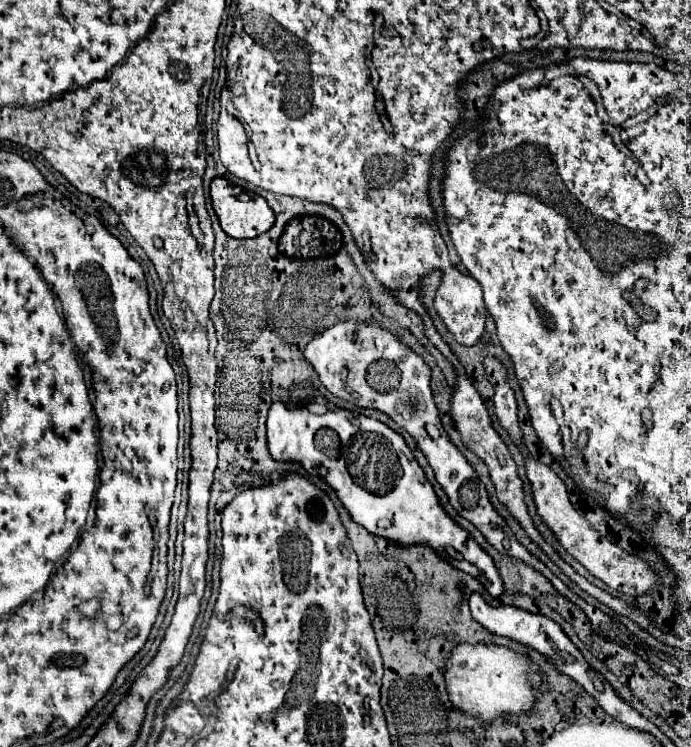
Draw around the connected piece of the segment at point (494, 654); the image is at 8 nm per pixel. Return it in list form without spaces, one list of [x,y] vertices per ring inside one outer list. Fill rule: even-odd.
[[[457,645],[451,659],[447,659],[445,681],[451,703],[485,721],[493,721],[505,713],[527,713],[545,689],[539,669],[527,657],[495,645]]]

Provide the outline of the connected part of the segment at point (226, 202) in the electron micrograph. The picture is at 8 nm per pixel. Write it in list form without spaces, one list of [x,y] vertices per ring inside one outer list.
[[[217,177],[217,179],[211,181],[211,199],[213,199],[213,209],[215,209],[217,217],[219,217],[219,225],[229,237],[253,239],[257,235],[269,231],[271,225],[275,223],[275,215],[273,215],[271,207],[267,205],[265,199],[241,189],[239,185],[229,183],[223,177]]]

